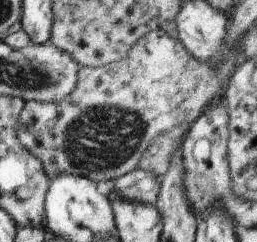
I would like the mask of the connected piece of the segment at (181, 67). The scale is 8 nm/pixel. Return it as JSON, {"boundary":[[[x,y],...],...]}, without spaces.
{"boundary":[[[162,30],[149,31],[128,50],[124,59],[106,66],[79,66],[73,90],[59,102],[25,100],[17,117],[16,137],[42,164],[49,179],[61,173],[82,176],[93,182],[108,181],[134,170],[150,140],[180,122],[192,124],[226,86],[226,80],[240,62],[235,48],[227,51],[226,61],[216,66],[194,59],[177,38]]]}

